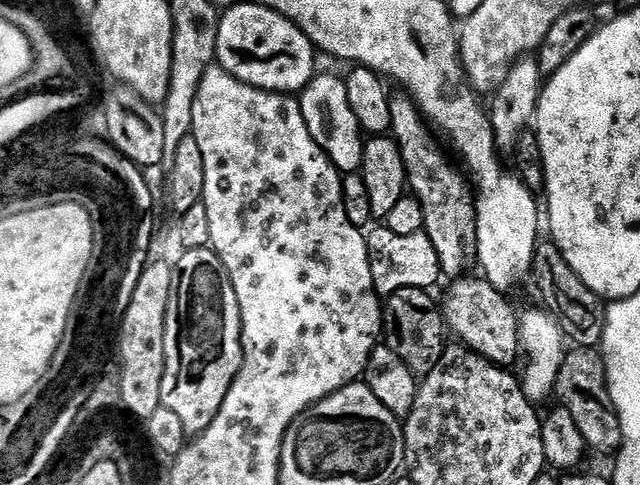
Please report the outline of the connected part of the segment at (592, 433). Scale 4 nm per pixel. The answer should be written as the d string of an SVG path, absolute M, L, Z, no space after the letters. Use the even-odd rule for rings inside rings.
M572 349L565 354L556 373L554 399L559 406L570 412L570 417L574 417L574 425L578 425L578 433L582 433L584 446L589 452L597 451L600 455L615 456L624 438L618 413L608 392L604 361L595 350Z

